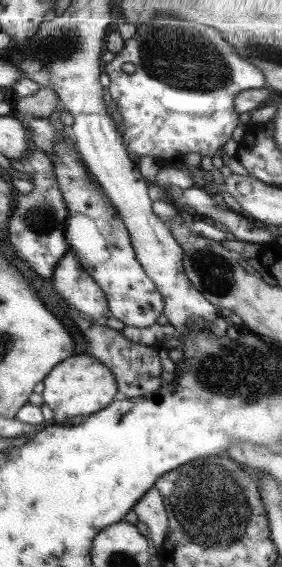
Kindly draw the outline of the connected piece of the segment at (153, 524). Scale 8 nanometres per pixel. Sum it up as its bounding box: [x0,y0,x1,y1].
[133,486,169,551]

